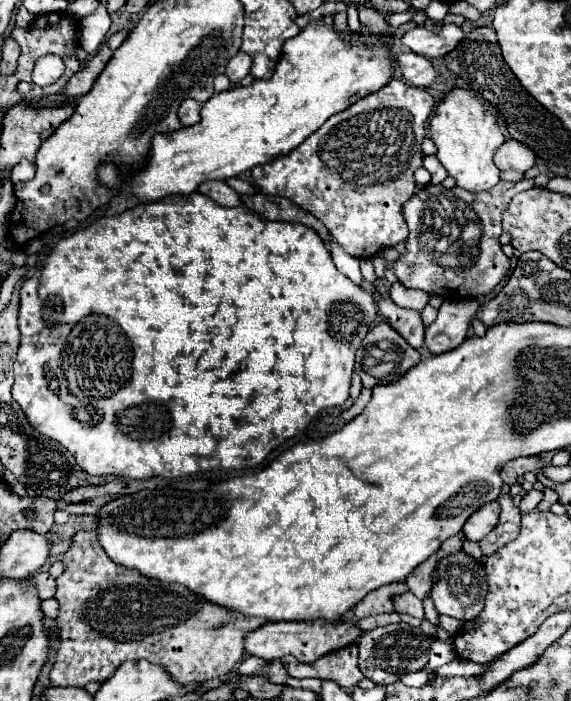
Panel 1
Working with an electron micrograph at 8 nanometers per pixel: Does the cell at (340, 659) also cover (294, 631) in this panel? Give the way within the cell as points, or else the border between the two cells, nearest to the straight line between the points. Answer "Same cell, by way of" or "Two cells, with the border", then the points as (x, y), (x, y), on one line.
Two cells, with the border (283, 657), (292, 655), (300, 662), (312, 663), (324, 654), (328, 654), (329, 651), (340, 649), (351, 643), (357, 643)

